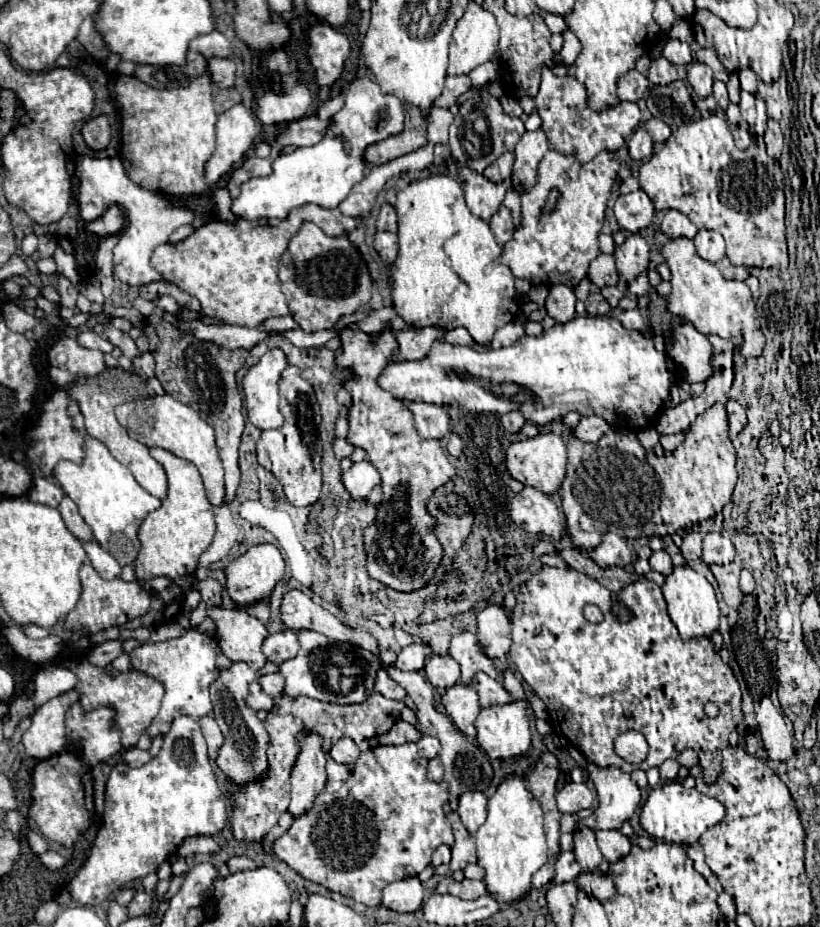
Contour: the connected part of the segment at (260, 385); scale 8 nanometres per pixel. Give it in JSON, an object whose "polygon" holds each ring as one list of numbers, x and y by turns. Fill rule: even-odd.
{"polygon":[[282,349,268,351,242,381,248,419,258,429,276,429,284,423,278,411,278,379,288,361]]}

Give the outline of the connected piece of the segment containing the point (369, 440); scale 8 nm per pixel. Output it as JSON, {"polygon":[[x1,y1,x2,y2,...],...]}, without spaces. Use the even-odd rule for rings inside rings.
{"polygon":[[352,323,340,331,340,341,342,345,336,357,336,367,340,371,348,369,354,375,344,381,344,389,352,397,352,405,348,409,350,431,346,441,366,451,368,461,376,465,382,477,380,485,384,493,376,513,376,527,370,525,364,529,366,569,372,579,386,587,410,593,430,583,444,557,444,549,432,531,436,519,426,511,426,503,438,487,446,485,454,477,456,471,448,463,440,441,424,441,418,437,410,423,408,405,376,383,398,349,390,325,386,325,382,333,370,335]]}

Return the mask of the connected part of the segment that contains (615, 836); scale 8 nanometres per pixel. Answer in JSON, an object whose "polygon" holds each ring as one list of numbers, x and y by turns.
{"polygon":[[596,831,598,847,608,863,616,863,630,853,630,839,620,831]]}

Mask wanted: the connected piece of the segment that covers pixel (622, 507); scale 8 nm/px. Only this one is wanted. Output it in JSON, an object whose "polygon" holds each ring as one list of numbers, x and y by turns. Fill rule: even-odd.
{"polygon":[[714,403,690,427,684,443,674,451,665,453,662,461,646,461,646,449,640,445,638,437,632,431,612,429,606,433,596,445,584,443,576,437,568,441,568,473,560,487,562,509,566,515,566,529,576,549,582,553,590,553,608,531,604,525,612,521,612,533,620,533,624,539,638,539,642,535,654,533,654,525,658,535,672,535,680,529,692,528,694,523,714,517,718,511,730,501,736,485,736,451,728,439,728,415,722,403],[588,515,594,521,594,529,586,531,580,527,580,517]]}

